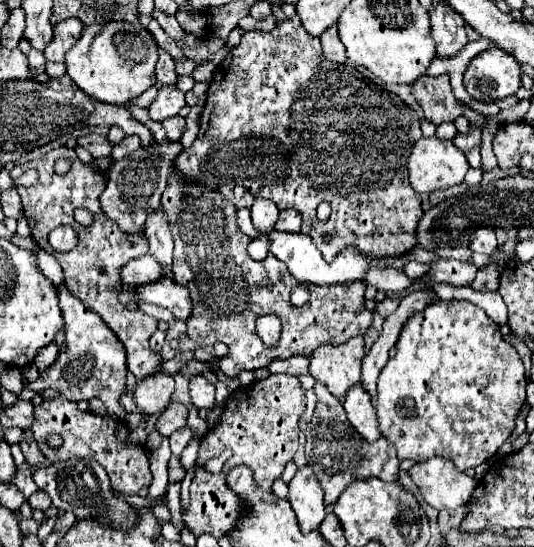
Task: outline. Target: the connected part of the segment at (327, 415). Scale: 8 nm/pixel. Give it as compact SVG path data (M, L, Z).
M316 381L314 393L318 397L312 421L306 429L306 459L308 465L314 469L320 487L324 489L324 505L332 507L336 499L342 495L342 491L358 479L370 479L378 477L380 481L398 481L398 457L396 449L380 437L376 443L366 443L360 433L348 423L346 411L342 403L324 387L324 383Z

